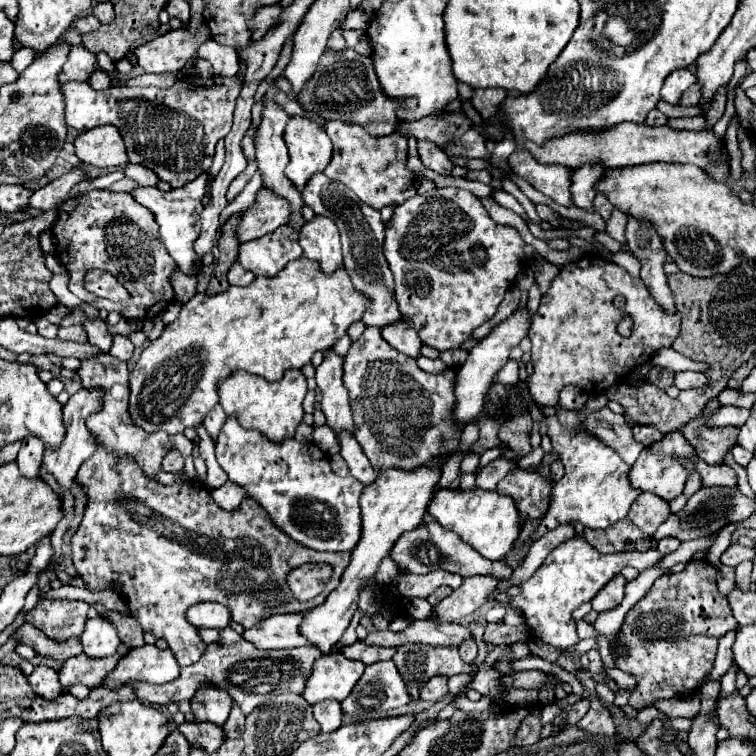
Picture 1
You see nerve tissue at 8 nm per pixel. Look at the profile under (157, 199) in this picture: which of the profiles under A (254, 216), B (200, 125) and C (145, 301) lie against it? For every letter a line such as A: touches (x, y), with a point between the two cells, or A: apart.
A: apart
B: touches (189, 181)
C: touches (157, 225)

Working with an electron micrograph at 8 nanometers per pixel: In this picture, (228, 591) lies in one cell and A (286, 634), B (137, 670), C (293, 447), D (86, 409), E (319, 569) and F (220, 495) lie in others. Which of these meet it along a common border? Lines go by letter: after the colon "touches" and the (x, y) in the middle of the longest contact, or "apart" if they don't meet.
A: touches (272, 615)
B: touches (175, 657)
C: touches (288, 535)
D: touches (81, 465)
E: touches (300, 565)
F: touches (226, 509)

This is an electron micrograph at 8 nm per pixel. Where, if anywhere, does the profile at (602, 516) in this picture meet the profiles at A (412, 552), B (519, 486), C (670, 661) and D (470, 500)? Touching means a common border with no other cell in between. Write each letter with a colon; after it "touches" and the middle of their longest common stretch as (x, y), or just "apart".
A: touches (507, 565)
B: touches (548, 501)
C: apart
D: touches (507, 552)

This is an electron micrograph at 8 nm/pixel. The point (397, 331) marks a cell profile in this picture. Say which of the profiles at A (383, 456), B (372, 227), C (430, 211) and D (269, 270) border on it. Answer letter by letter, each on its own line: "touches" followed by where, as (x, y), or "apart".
A: touches (395, 348)
B: touches (391, 324)
C: touches (415, 330)
D: apart

